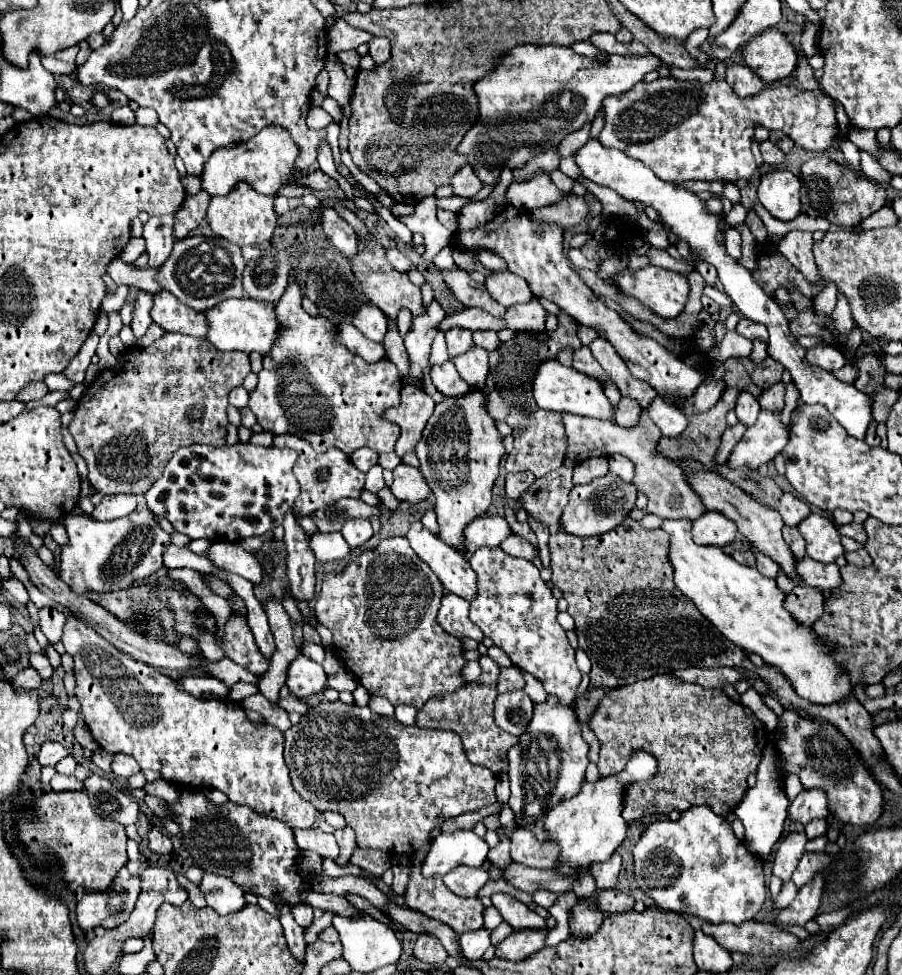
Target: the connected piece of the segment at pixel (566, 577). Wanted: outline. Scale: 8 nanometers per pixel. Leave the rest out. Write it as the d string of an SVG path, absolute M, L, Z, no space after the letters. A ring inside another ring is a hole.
M624 520L620 528L606 532L604 536L568 536L568 532L554 532L550 536L552 554L552 584L562 590L568 602L568 614L576 620L578 644L592 660L590 678L592 684L624 686L656 674L666 674L678 668L714 668L734 666L748 672L758 668L748 660L746 652L722 636L696 606L676 588L672 580L672 568L668 564L668 534L662 530L646 530L636 520Z

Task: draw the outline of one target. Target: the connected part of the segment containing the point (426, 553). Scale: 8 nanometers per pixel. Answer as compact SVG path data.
M414 522L406 538L410 540L410 546L414 548L414 552L438 576L444 590L456 596L462 596L466 600L474 598L476 574L460 552L456 552L454 548L448 548L448 544L444 544L436 534L426 530L422 522Z

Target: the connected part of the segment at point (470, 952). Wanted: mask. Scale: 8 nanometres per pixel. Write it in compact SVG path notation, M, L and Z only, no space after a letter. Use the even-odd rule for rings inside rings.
M480 928L476 932L466 932L460 936L460 950L466 958L482 958L490 946L490 932Z

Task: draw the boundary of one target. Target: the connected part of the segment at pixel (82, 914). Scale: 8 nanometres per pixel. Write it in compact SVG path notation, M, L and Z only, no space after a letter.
M118 872L114 884L110 884L104 892L86 892L86 896L78 902L76 916L80 928L88 932L96 926L114 928L122 924L132 912L138 894L140 878Z

